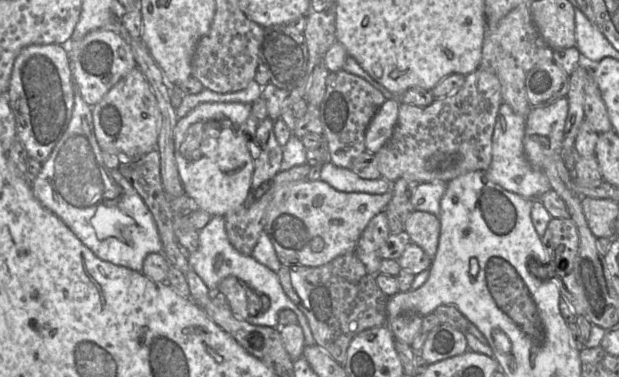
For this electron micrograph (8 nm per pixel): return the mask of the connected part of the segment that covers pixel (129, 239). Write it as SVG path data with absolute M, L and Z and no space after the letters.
M75 86L74 91L74 109L69 125L54 147L52 153L48 159L42 163L42 169L37 177L34 179L28 179L30 181L31 189L35 197L41 202L41 204L55 214L63 223L74 233L74 235L85 245L87 246L98 258L111 262L115 265L124 266L131 270L141 272L143 269L144 259L148 254L151 253L162 253L163 245L157 229L156 222L153 218L153 215L141 196L135 190L135 188L127 181L127 179L119 172L117 169L108 168L102 156L102 149L100 148L98 141L96 139L94 131L94 123L92 116L92 107L88 105L82 98L79 90Z

